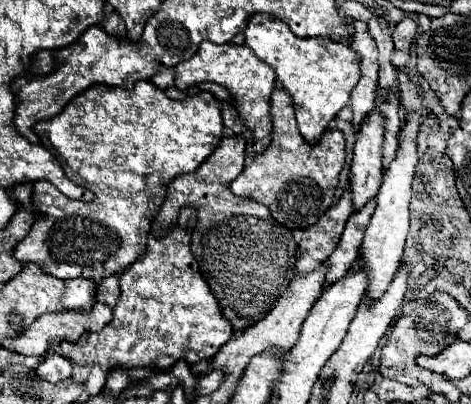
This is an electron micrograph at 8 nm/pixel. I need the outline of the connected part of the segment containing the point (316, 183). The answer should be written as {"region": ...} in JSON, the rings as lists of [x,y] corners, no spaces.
{"region":[[[277,87],[271,95],[271,121],[273,121],[273,131],[271,131],[271,143],[269,147],[261,153],[255,155],[249,165],[237,175],[237,179],[231,181],[229,189],[233,195],[253,199],[269,209],[273,219],[277,219],[281,225],[285,225],[289,231],[295,229],[305,229],[313,225],[331,205],[333,205],[333,195],[337,189],[337,179],[345,163],[345,139],[341,131],[325,131],[323,141],[317,145],[307,145],[295,125],[295,113],[293,113],[293,101],[287,97],[287,91]]]}

